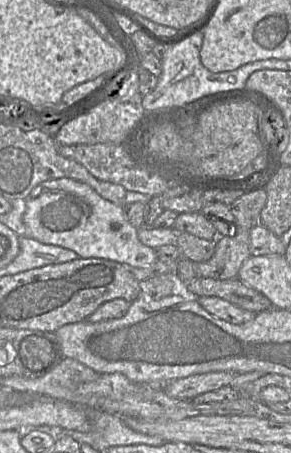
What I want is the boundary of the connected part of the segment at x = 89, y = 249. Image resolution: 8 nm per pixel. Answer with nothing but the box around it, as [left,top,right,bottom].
[23,178,156,267]

